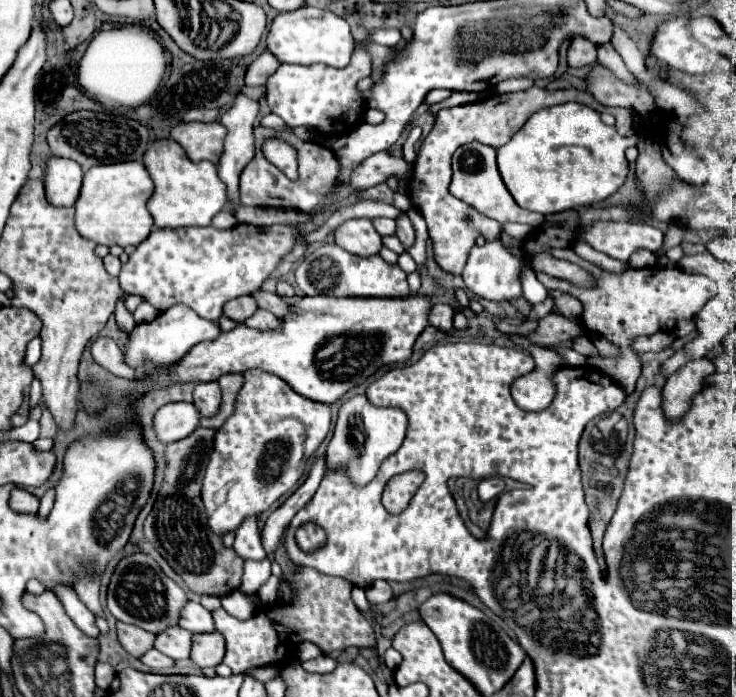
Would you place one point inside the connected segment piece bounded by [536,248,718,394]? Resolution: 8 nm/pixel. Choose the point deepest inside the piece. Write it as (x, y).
(639, 301)

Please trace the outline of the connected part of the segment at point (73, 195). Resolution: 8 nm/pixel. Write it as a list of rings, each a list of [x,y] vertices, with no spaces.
[[[52,156],[46,166],[46,198],[54,206],[74,206],[80,196],[82,168],[70,158]]]

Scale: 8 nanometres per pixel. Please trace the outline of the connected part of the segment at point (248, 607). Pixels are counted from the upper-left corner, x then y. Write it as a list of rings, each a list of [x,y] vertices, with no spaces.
[[[240,590],[222,596],[222,606],[228,610],[228,614],[234,614],[236,618],[250,618],[256,612],[256,606]]]

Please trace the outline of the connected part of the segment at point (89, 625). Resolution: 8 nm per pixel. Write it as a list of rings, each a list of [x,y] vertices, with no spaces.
[[[62,586],[62,588],[58,588],[54,594],[60,598],[60,602],[64,604],[68,616],[74,620],[74,624],[76,624],[84,634],[87,636],[100,635],[100,630],[98,630],[98,626],[96,626],[96,618],[90,614],[90,610],[86,610],[86,608],[82,606],[82,602],[78,602],[74,590]]]

